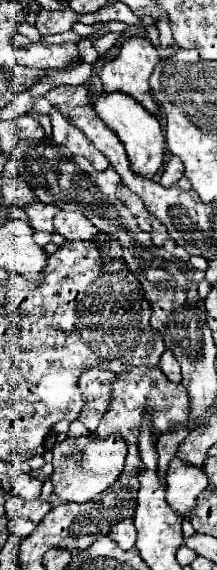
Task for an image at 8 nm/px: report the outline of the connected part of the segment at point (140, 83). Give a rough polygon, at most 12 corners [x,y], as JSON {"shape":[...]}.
{"shape":[[128,35],[98,75],[106,91],[134,97],[150,113],[148,77],[160,61],[142,35]]}

